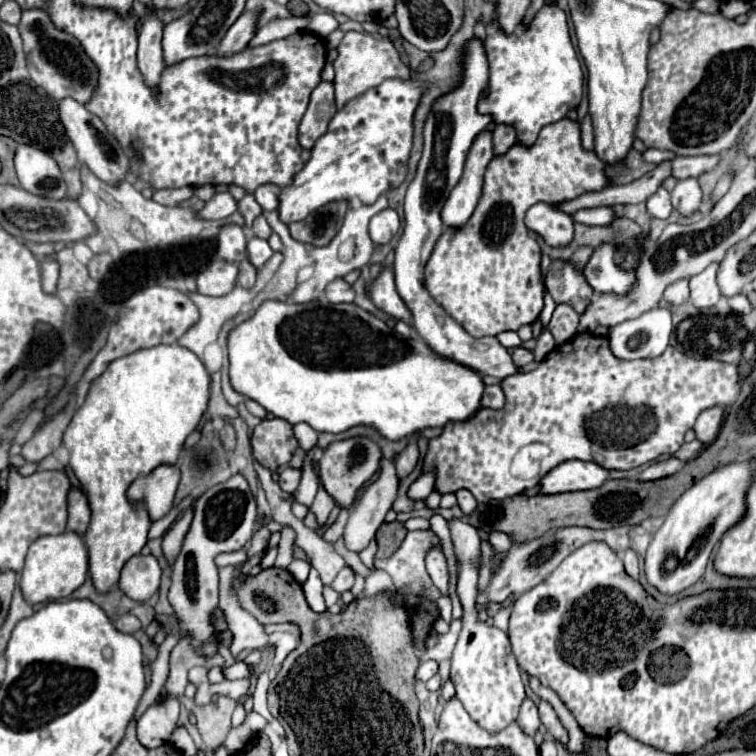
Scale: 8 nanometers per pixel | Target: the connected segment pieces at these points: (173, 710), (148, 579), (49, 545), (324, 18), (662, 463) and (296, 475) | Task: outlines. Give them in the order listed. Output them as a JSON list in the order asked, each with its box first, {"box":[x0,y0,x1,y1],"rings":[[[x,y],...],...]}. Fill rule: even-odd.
[{"box":[137,698,180,748],"rings":[[[161,698],[151,704],[145,714],[137,720],[137,738],[145,748],[157,748],[169,742],[171,732],[177,726],[180,702],[175,698]]]},{"box":[119,556,161,602],"rings":[[[133,556],[121,570],[119,588],[135,602],[147,602],[159,588],[161,566],[153,556]]]},{"box":[19,532,89,604],"rings":[[[63,532],[57,536],[41,536],[29,546],[19,586],[29,604],[43,604],[49,600],[61,600],[71,596],[87,580],[87,572],[89,556],[81,534]]]},{"box":[307,14,337,38],"rings":[[[313,14],[311,20],[309,20],[309,26],[307,26],[307,32],[313,32],[315,36],[319,38],[325,38],[327,34],[331,34],[333,30],[337,30],[337,20],[333,18],[333,14]]]},{"box":[639,456,683,480],"rings":[[[671,456],[667,460],[655,460],[651,466],[647,466],[639,474],[639,480],[657,480],[657,478],[663,478],[663,476],[671,476],[671,474],[679,472],[681,468],[683,468],[683,464],[675,456]]]},{"box":[279,466,301,494],"rings":[[[287,466],[287,468],[281,472],[281,476],[279,476],[279,486],[281,486],[283,492],[293,494],[295,488],[299,486],[299,480],[301,480],[301,470]]]}]

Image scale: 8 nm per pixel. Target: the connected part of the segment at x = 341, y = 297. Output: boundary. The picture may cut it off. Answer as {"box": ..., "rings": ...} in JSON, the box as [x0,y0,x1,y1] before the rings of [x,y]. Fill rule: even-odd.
{"box":[325,278,355,304],"rings":[[[337,278],[337,280],[333,280],[333,282],[327,284],[325,296],[327,296],[327,300],[331,304],[341,304],[341,302],[353,302],[355,292],[353,292],[353,288],[345,280]]]}

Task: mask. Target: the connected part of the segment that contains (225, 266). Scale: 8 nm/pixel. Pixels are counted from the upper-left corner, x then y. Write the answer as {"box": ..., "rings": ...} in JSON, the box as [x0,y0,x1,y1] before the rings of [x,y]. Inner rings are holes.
{"box":[197,260,237,296],"rings":[[[217,260],[211,262],[197,276],[197,290],[207,296],[223,296],[233,290],[235,282],[237,282],[237,264]]]}

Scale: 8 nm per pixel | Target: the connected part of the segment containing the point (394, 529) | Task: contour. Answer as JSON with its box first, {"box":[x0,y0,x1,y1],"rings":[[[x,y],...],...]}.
{"box":[375,520,407,558],"rings":[[[395,520],[395,522],[383,522],[379,526],[379,530],[377,530],[377,536],[375,536],[377,544],[379,544],[377,558],[391,556],[399,548],[401,540],[405,538],[405,534],[407,534],[407,530],[405,530],[405,526],[399,520]]]}

